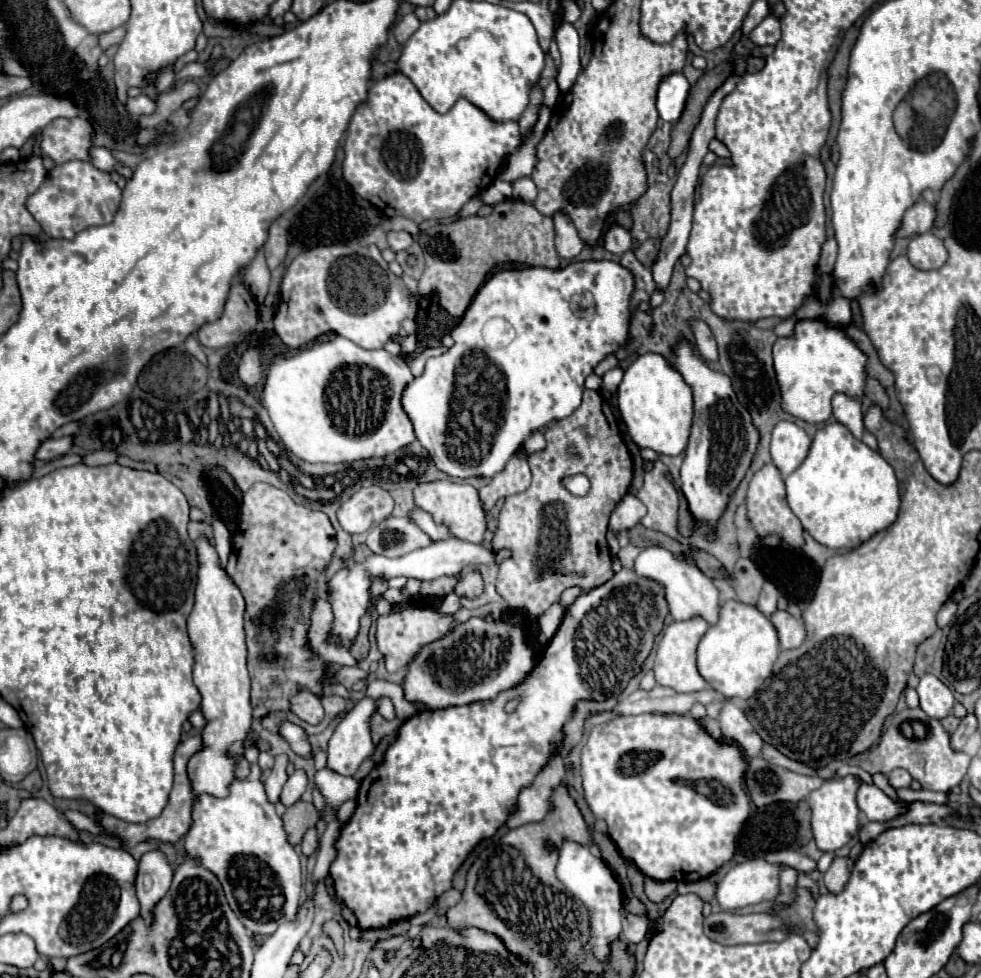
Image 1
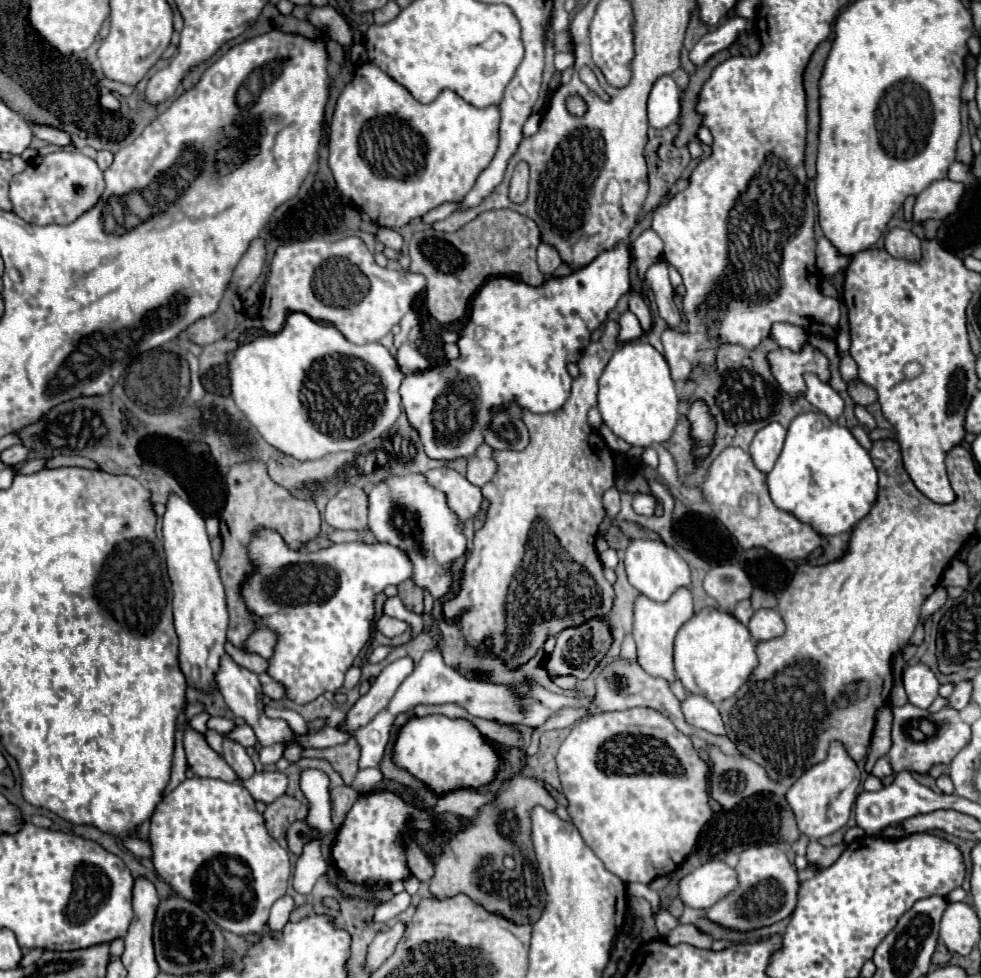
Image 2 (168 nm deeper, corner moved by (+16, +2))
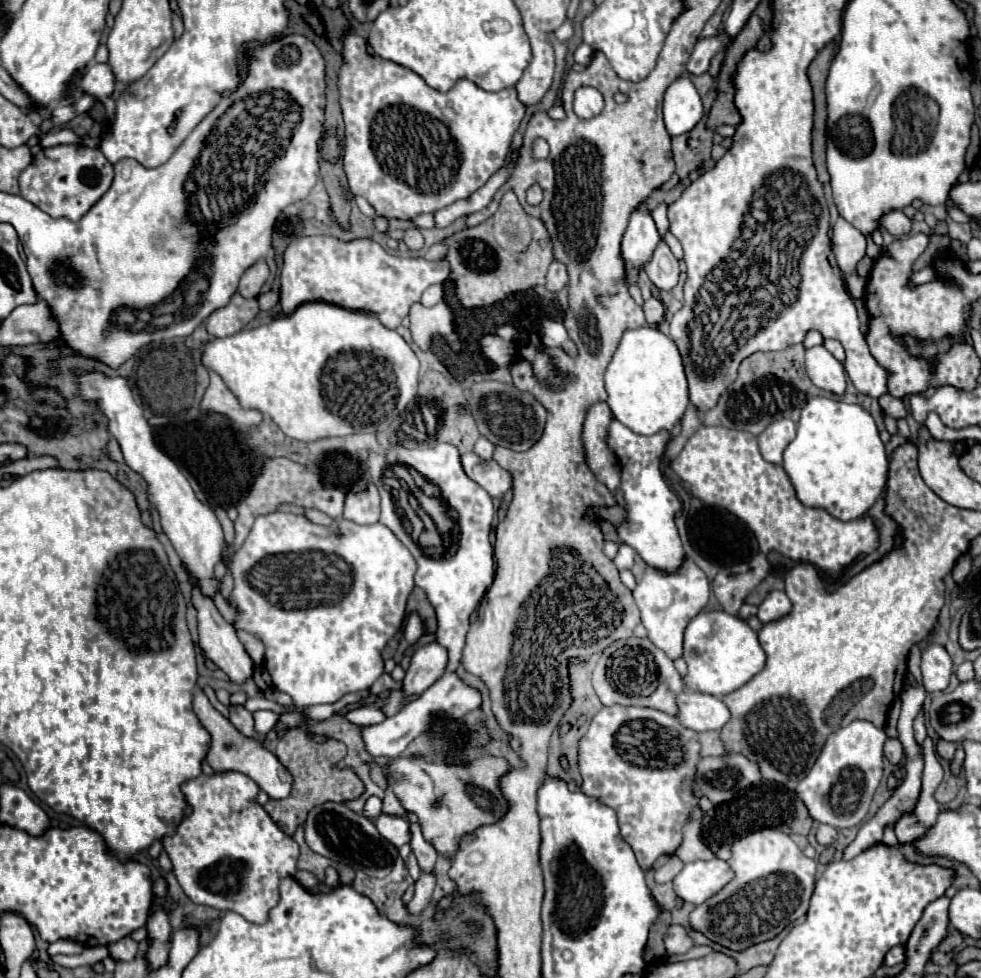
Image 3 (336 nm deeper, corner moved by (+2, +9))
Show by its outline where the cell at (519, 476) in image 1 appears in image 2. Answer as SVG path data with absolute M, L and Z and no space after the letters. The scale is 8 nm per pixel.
M480 444L474 456L468 460L466 478L476 486L484 486L492 478L492 472L496 472L496 462L492 460L492 448L488 448L486 444Z

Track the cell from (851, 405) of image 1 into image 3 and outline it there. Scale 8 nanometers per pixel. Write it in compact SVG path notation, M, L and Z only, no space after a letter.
M822 345L806 349L806 371L816 387L834 395L846 393L846 373L842 363L832 357Z

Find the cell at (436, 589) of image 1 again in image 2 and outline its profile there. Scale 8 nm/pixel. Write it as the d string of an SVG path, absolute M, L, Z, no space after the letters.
M404 580L398 586L398 596L404 602L406 610L422 614L424 612L424 592L420 592L420 588L416 588L416 584L412 584L412 580Z

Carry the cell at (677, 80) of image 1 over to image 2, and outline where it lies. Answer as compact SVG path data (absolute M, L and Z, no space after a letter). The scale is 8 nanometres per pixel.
M672 76L656 80L648 98L648 120L656 130L668 128L680 116L680 92Z

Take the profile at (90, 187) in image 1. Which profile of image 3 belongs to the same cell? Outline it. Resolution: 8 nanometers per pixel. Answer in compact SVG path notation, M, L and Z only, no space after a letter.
M58 145L42 149L20 173L20 195L50 217L78 221L112 185L114 167L100 149L86 145Z

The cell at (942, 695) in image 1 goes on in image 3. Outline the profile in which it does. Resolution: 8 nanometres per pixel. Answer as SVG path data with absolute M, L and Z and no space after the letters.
M928 645L922 651L922 683L928 693L944 691L950 683L952 659L942 645Z

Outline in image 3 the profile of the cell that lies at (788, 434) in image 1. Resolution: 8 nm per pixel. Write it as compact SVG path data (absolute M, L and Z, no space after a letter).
M790 419L770 423L764 433L758 437L760 453L770 463L782 463L782 453L788 443L796 437L796 425Z

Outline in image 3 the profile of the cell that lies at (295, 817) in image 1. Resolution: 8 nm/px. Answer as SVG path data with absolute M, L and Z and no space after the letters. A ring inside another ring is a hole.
M290 729L278 739L276 757L292 773L294 787L286 799L272 799L264 805L264 809L286 835L292 835L296 827L304 823L308 811L314 809L316 805L322 805L326 801L342 803L362 793L362 783L354 773L350 773L350 769L342 769L342 771L334 769L336 761L346 757L346 745L342 741L330 739L326 743L314 743L308 739L304 729ZM350 781L352 781L352 789L350 789Z

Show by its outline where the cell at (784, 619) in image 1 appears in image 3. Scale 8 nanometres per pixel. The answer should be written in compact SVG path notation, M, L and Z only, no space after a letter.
M772 591L762 601L762 605L758 607L758 619L766 625L766 623L772 623L772 621L786 617L790 611L792 611L792 603L786 597L786 593L784 591Z

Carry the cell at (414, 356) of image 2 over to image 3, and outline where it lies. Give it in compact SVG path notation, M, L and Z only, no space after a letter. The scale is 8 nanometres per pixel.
M444 301L434 307L414 303L410 309L410 321L412 338L422 351L430 349L428 343L432 343L435 335L443 333L446 336L454 331L453 314Z

